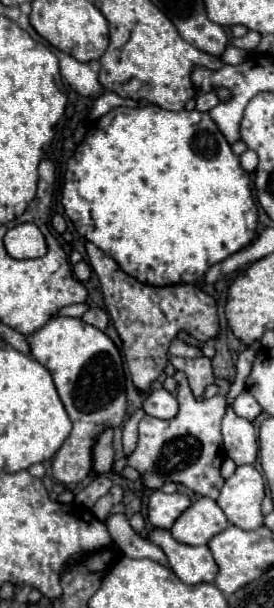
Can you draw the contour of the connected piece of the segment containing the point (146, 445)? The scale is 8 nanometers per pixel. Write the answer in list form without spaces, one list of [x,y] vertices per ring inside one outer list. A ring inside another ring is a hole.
[[[175,373],[175,381],[177,381],[179,413],[167,421],[145,415],[139,423],[137,447],[131,455],[123,459],[123,463],[141,473],[143,485],[147,489],[161,489],[167,481],[175,481],[199,495],[217,499],[219,489],[223,487],[223,477],[219,473],[223,461],[221,419],[225,415],[227,403],[221,395],[197,401],[183,373]],[[173,465],[175,465],[175,479],[173,479]]]

